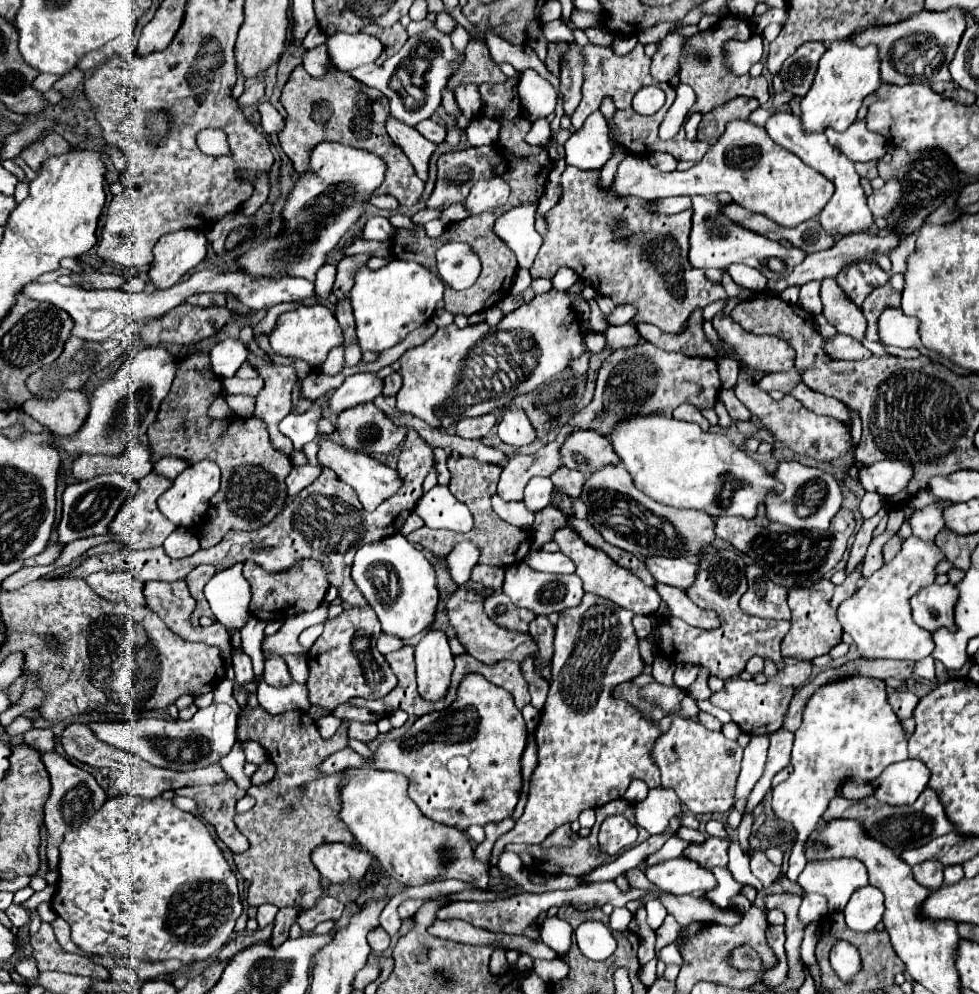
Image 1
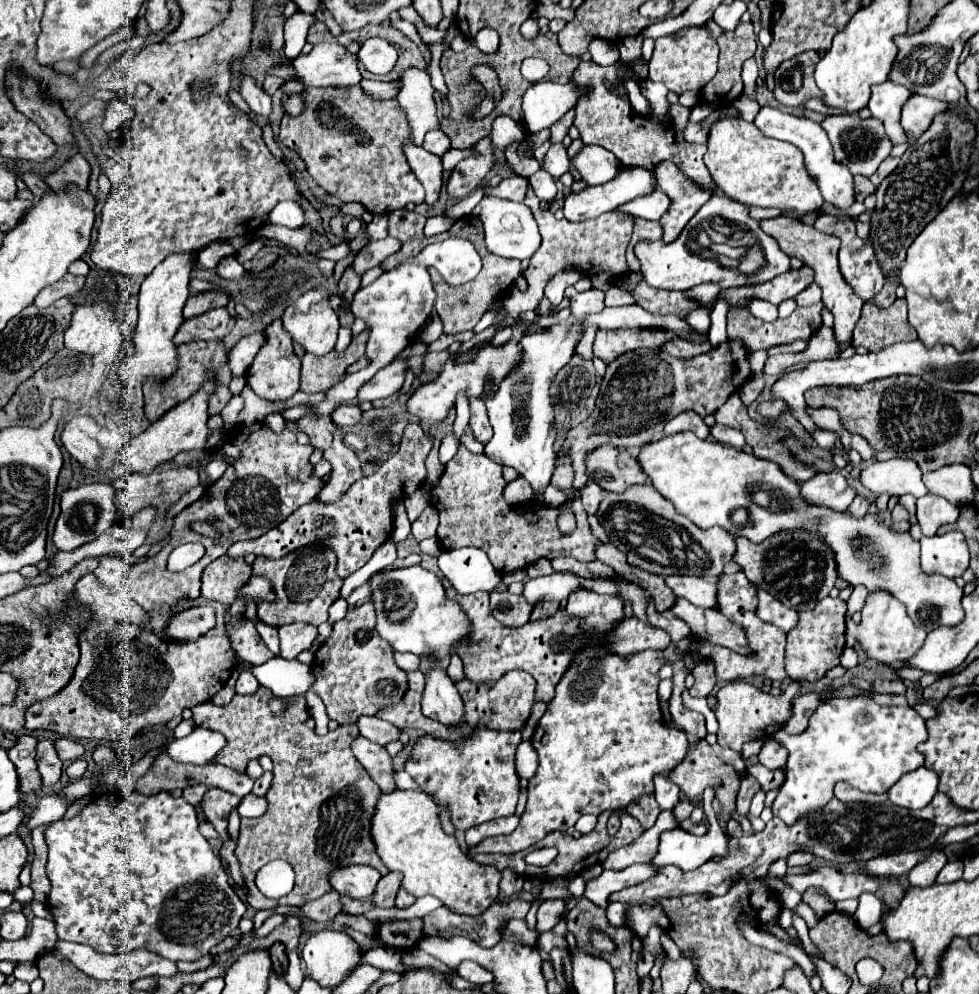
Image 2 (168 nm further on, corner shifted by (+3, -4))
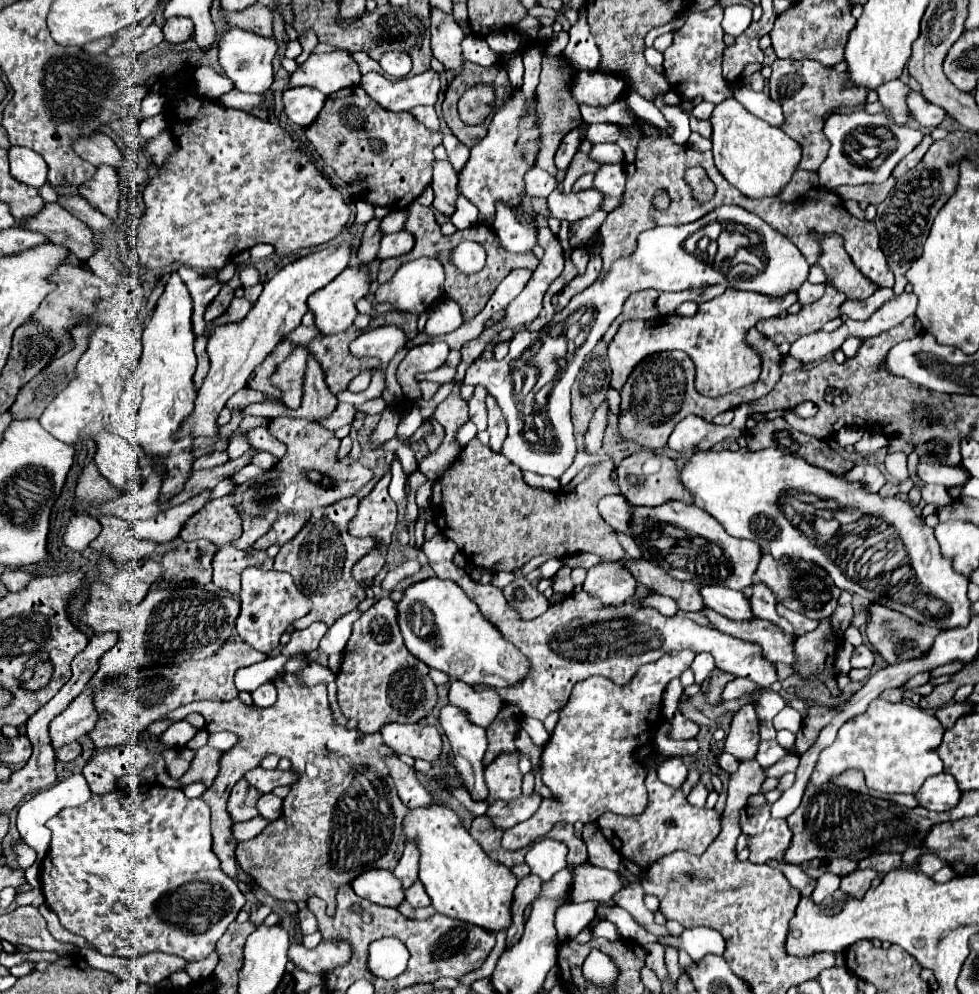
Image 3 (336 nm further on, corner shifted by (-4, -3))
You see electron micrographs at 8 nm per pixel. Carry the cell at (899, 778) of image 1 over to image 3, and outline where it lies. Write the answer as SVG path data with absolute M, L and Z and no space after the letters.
M942 772L942 774L926 778L926 782L920 786L920 790L914 794L914 798L926 810L944 812L944 810L950 810L958 804L960 794L962 792L960 792L954 776Z

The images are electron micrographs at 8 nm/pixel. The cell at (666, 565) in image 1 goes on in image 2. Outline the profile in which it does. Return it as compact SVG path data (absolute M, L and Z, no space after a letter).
M671 575L671 579L665 579L665 583L675 591L675 595L691 601L697 607L709 609L717 607L717 583L707 581L705 577L683 577L683 575Z

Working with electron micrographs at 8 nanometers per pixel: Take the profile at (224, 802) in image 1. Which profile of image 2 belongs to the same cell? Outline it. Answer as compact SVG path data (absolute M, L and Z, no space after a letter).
M217 787L205 795L205 801L203 801L205 815L213 823L213 827L219 831L221 839L227 839L227 819L229 819L229 813L239 805L239 801L241 799L237 795L231 795Z

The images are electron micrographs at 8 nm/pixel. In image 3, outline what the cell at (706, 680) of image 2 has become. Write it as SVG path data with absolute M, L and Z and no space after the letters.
M734 678L734 680L730 680L730 682L724 686L722 698L724 698L724 700L728 700L728 698L738 698L738 696L750 694L750 692L754 692L754 690L758 690L758 686L756 686L754 682L746 680L746 678Z

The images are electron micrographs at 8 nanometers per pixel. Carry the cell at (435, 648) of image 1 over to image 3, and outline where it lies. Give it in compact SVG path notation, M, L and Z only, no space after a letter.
M450 704L440 710L440 724L454 750L454 768L462 776L462 782L470 790L470 796L474 800L484 800L488 794L482 778L486 730L482 726L474 726L474 722L470 722L466 714L462 714L462 710Z

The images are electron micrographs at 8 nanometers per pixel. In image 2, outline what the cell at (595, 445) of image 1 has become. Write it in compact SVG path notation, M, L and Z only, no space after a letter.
M599 447L599 451L587 457L587 473L591 481L613 493L623 493L631 485L647 483L639 461L627 449Z

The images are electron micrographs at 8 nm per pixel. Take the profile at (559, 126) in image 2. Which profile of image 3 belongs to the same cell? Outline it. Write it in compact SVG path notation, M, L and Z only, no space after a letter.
M580 124L580 126L576 126L574 130L570 130L570 132L562 138L562 144L560 144L558 152L556 152L556 168L558 168L558 170L566 170L566 168L568 168L574 152L578 150L582 132L584 132L584 130L582 130L582 124Z

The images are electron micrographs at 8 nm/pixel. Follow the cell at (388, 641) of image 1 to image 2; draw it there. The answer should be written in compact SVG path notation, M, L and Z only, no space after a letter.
M395 653L395 661L403 671L415 671L419 669L419 663L421 663L421 659L411 653Z

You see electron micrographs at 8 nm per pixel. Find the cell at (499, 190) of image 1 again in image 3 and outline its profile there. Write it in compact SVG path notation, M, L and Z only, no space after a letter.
M530 168L524 176L524 186L530 198L546 198L558 186L558 182L548 172L540 168Z

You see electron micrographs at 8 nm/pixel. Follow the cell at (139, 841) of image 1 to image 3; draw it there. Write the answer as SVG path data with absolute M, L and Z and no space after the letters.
M142 784L136 790L118 788L110 794L92 796L86 804L78 808L66 808L58 816L50 818L46 824L52 832L52 842L46 858L42 860L40 868L40 880L42 880L42 892L46 896L48 908L60 918L62 926L70 930L72 934L82 936L92 948L96 948L100 954L106 956L120 956L120 958L138 958L140 954L148 952L166 952L180 956L188 962L204 960L210 952L214 952L216 942L220 936L228 930L228 926L236 920L238 912L246 904L246 896L240 892L236 882L222 872L218 856L212 852L212 836L210 836L210 808L200 798L188 798L180 788L164 788L158 784Z

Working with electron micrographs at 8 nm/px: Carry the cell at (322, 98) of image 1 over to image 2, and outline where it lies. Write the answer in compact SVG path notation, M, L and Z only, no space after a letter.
M359 85L347 89L307 87L303 91L303 101L305 101L305 111L299 117L289 117L289 115L283 117L279 139L303 157L309 175L327 193L339 197L343 203L357 201L373 215L403 209L411 201L417 205L423 203L425 199L423 185L419 183L419 179L415 177L415 173L407 163L407 157L403 155L403 145L411 143L411 127L407 121L407 113L401 109L397 101L367 99L367 95L363 95L363 89Z

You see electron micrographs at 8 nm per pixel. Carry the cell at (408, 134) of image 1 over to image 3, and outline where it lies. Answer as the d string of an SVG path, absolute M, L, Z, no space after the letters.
M436 160L432 166L432 190L434 208L444 214L454 214L454 202L458 196L458 174L448 160Z

